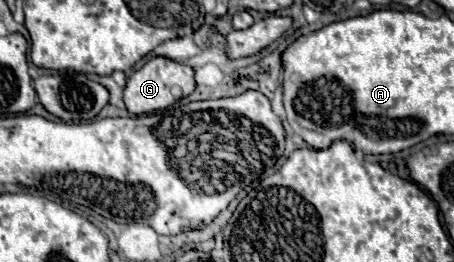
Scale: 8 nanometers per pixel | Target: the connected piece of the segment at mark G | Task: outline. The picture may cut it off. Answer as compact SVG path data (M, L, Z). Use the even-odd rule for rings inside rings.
M152 57L142 69L138 69L134 75L128 77L128 83L124 87L124 103L126 109L134 115L148 115L152 111L170 107L178 99L190 95L194 89L196 81L194 81L194 69L190 65L166 57Z

